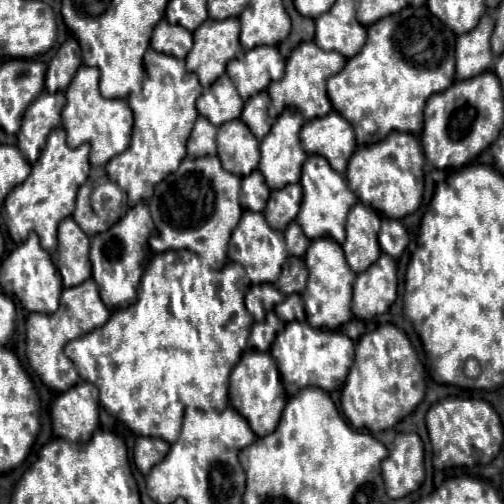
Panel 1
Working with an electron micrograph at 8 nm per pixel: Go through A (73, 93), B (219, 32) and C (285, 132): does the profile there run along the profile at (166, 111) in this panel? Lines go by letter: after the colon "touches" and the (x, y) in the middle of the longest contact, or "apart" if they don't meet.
A: touches (129, 134)
B: touches (194, 73)
C: apart

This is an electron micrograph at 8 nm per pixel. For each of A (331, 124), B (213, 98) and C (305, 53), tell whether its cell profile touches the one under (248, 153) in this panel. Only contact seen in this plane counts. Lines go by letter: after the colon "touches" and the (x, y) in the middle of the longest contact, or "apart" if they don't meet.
A: apart
B: touches (228, 121)
C: apart

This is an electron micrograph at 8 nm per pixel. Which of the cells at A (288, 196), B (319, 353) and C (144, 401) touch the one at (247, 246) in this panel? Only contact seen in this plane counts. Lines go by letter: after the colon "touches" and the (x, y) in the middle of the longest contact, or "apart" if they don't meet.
A: touches (269, 225)
B: apart
C: touches (242, 267)

